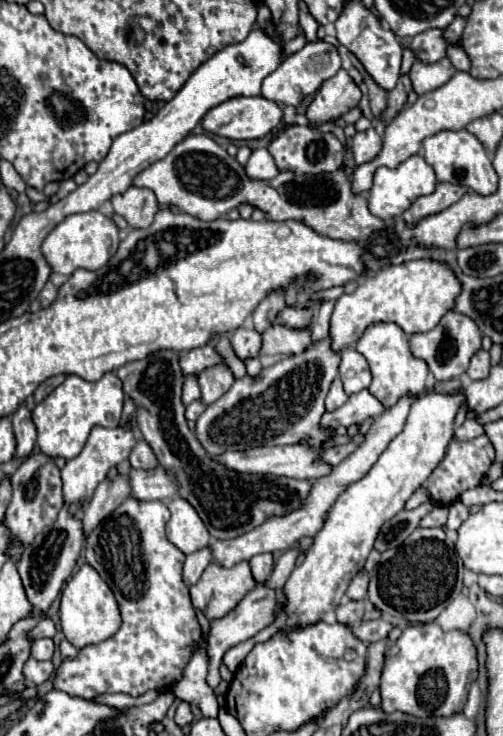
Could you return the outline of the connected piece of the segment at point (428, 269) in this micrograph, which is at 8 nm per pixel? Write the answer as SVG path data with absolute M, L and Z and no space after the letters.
M410 260L398 266L386 264L374 276L366 276L352 294L342 294L336 300L336 308L330 322L332 348L342 350L352 346L374 322L394 322L406 334L428 332L440 318L454 308L456 298L462 292L462 282L448 260Z

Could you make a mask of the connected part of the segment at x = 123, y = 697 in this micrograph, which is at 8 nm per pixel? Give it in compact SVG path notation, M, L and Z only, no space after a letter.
M104 694L98 698L92 698L92 702L114 706L114 708L128 708L128 706L140 706L144 702L144 698L132 698L128 694Z

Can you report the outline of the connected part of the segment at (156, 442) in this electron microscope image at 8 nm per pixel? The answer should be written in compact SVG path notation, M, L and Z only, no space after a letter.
M158 350L142 360L134 360L118 368L118 378L124 384L124 394L136 404L136 424L144 440L152 446L160 466L174 474L180 496L186 498L200 518L204 520L208 532L214 538L234 538L234 534L244 534L260 526L268 516L282 516L292 508L300 506L300 500L308 496L310 482L294 480L282 476L252 476L228 472L222 464L216 464L212 456L206 454L202 444L190 432L184 418L182 404L182 384L184 374L180 368L180 354L174 350Z

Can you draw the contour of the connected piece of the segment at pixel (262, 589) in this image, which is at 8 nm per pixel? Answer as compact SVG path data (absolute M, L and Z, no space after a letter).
M256 586L252 592L248 592L244 596L244 600L224 618L218 618L212 622L212 630L210 630L210 638L208 638L208 654L210 654L210 670L208 670L208 684L212 688L216 688L220 684L222 678L218 674L218 664L220 658L224 656L224 652L240 642L246 642L248 638L256 636L262 628L270 626L276 620L276 600L274 600L274 590L266 588L266 586Z

